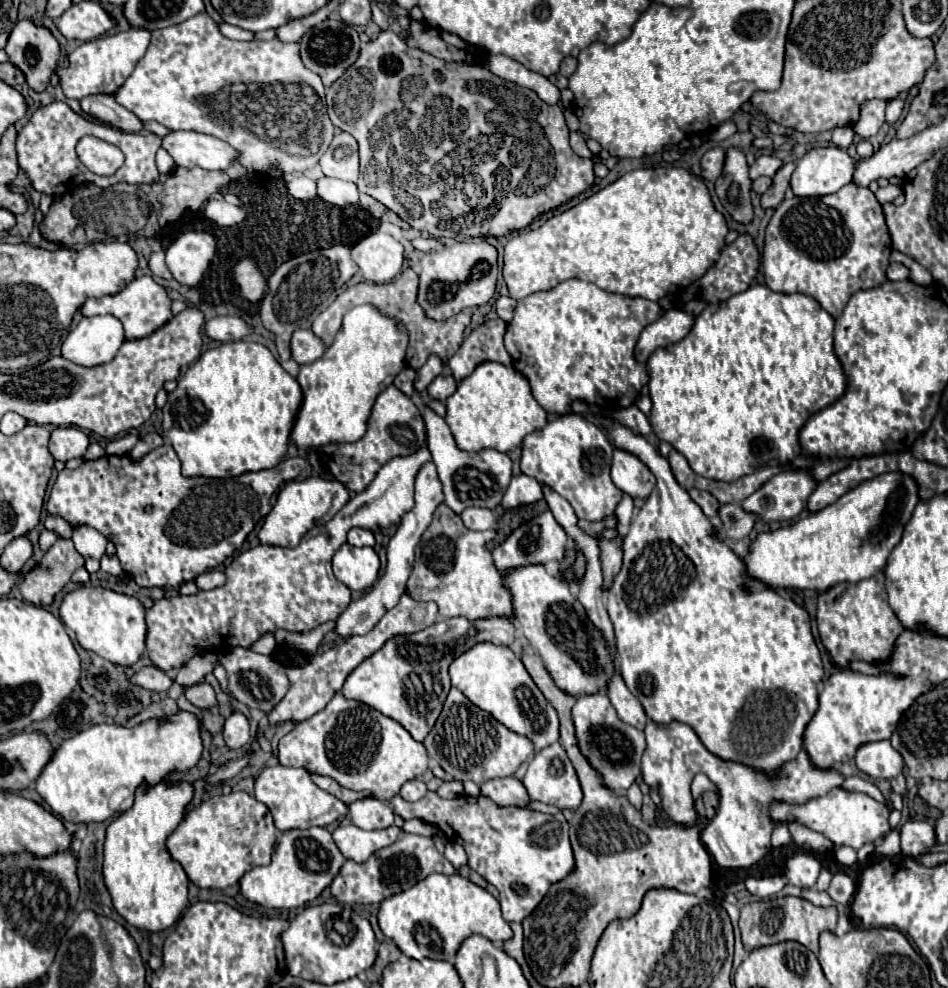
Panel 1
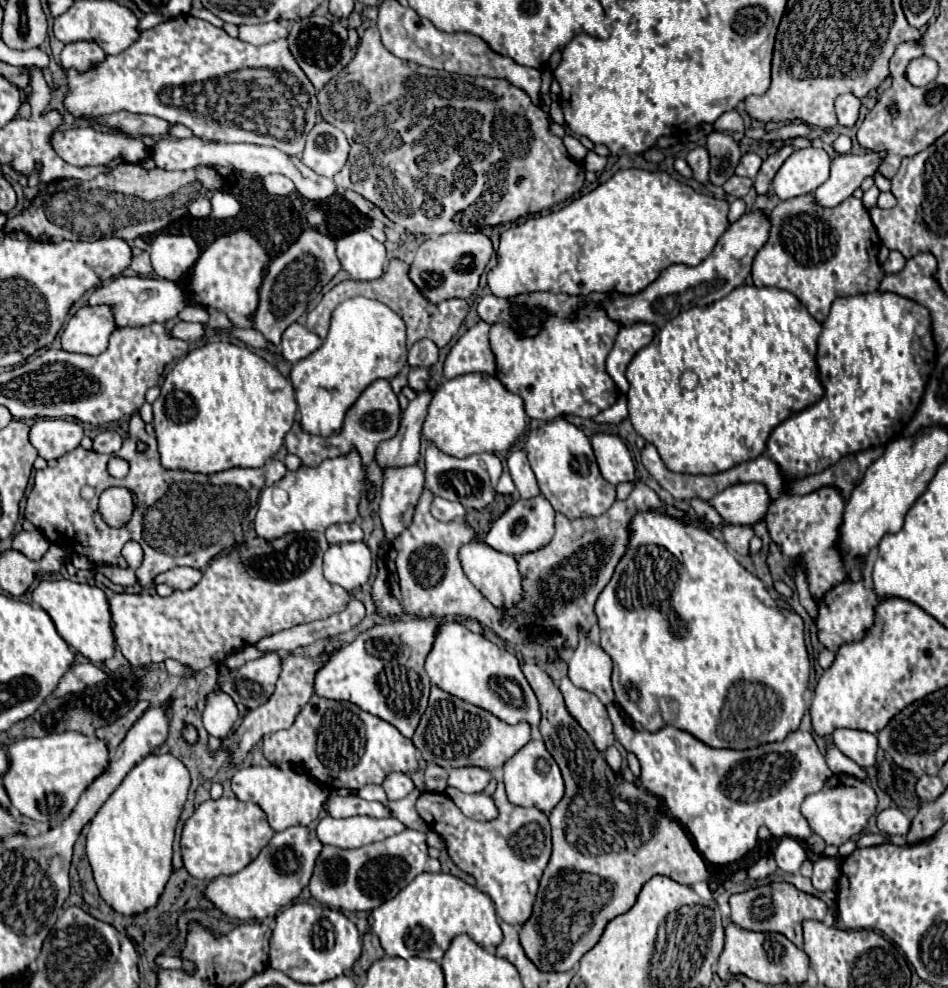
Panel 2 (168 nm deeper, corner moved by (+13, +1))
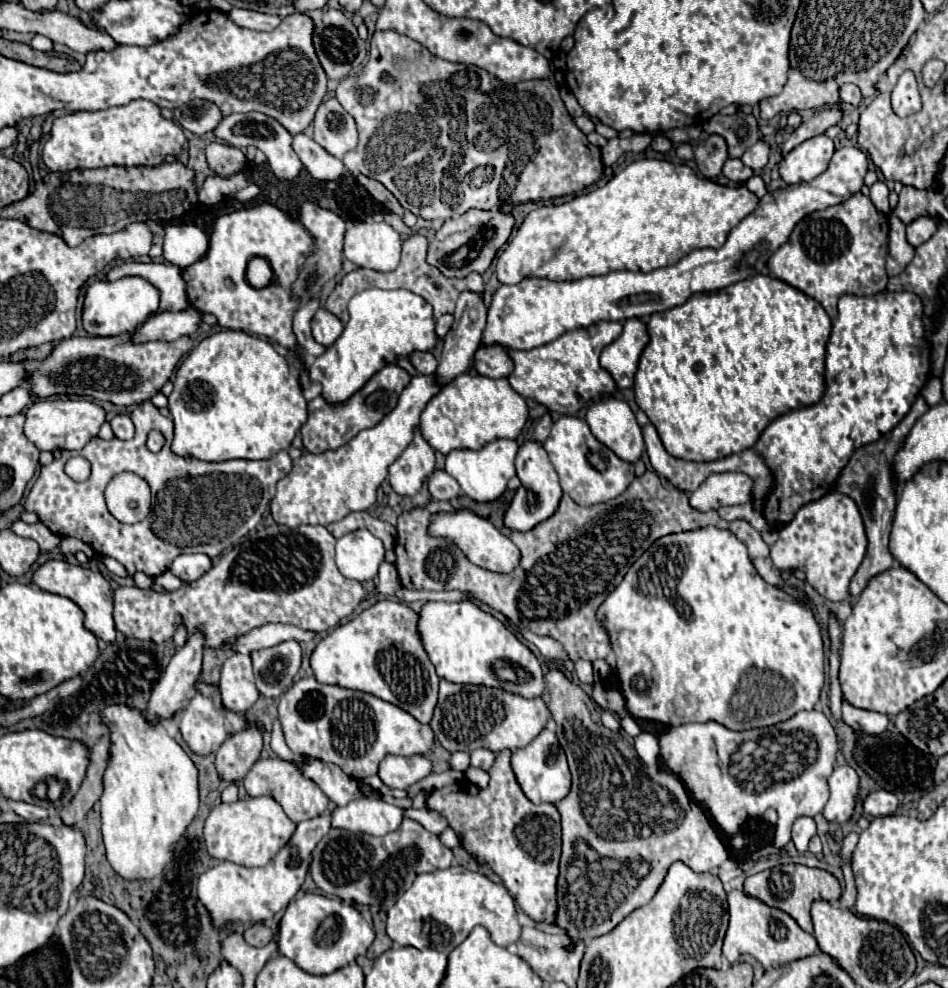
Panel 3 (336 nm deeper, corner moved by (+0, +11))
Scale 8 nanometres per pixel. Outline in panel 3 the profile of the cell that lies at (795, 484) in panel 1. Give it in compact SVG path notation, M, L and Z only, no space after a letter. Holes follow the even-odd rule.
M713 473L689 495L689 505L703 513L721 505L741 505L749 499L751 481L745 473Z

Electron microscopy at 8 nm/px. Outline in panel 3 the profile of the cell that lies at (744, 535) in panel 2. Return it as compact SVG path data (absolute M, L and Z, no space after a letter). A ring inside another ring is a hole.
M645 471L613 501L593 507L577 505L563 495L557 511L535 525L531 531L517 531L517 547L523 549L523 563L517 573L493 575L473 565L451 541L435 539L427 533L429 517L437 511L453 511L449 503L431 501L425 509L411 509L399 515L397 523L397 571L407 589L429 591L467 591L501 611L513 625L535 635L549 635L563 643L571 661L607 659L611 655L609 635L595 619L597 607L621 583L629 567L661 537L681 531L693 531L707 525L727 529L749 549L749 557L769 557L769 545L747 521L723 521L717 511L697 513L679 489L665 489L655 471Z

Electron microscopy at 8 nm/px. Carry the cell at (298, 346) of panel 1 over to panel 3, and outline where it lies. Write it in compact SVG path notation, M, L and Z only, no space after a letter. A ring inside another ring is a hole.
M321 307L313 317L311 329L313 329L313 337L317 343L331 347L337 341L337 337L343 333L343 323L333 313Z

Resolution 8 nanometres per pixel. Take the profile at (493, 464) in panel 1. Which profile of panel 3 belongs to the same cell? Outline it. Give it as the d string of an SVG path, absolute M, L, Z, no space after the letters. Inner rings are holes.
M497 439L489 445L485 445L479 451L469 451L469 449L459 449L451 451L445 461L445 471L457 479L465 495L469 495L475 501L493 501L503 495L507 489L507 481L515 475L515 453L517 453L517 443L513 439Z

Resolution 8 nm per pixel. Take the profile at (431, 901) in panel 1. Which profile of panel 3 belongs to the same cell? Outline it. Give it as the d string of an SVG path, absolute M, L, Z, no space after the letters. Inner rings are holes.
M453 865L449 869L423 873L413 881L395 907L389 909L387 935L399 945L411 945L417 949L431 947L451 953L477 925L483 925L491 939L501 947L515 943L521 935L511 893L501 883L487 879L483 873L473 873L465 867Z

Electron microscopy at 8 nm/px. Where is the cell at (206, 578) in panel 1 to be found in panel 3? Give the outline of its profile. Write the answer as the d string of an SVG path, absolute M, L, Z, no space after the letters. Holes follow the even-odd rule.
M197 553L197 555L179 555L173 561L173 565L171 565L171 573L177 575L185 583L197 581L209 569L211 569L211 559L207 555L203 555L203 553Z

